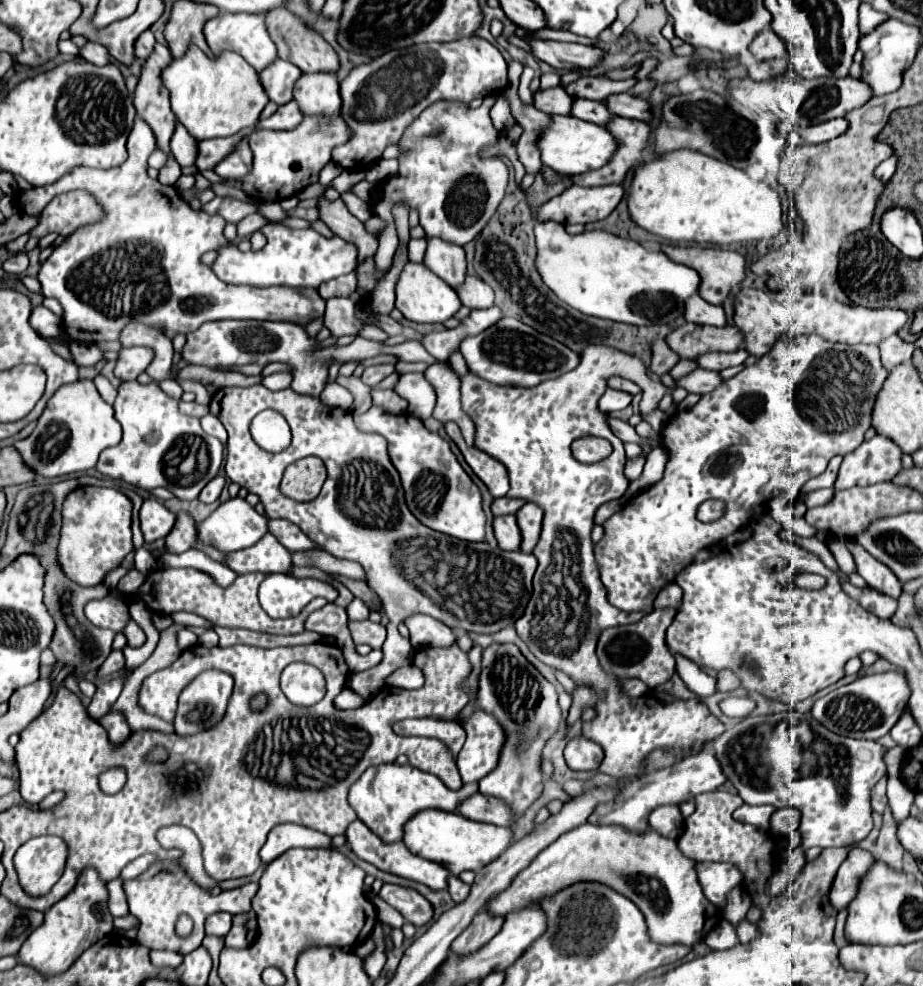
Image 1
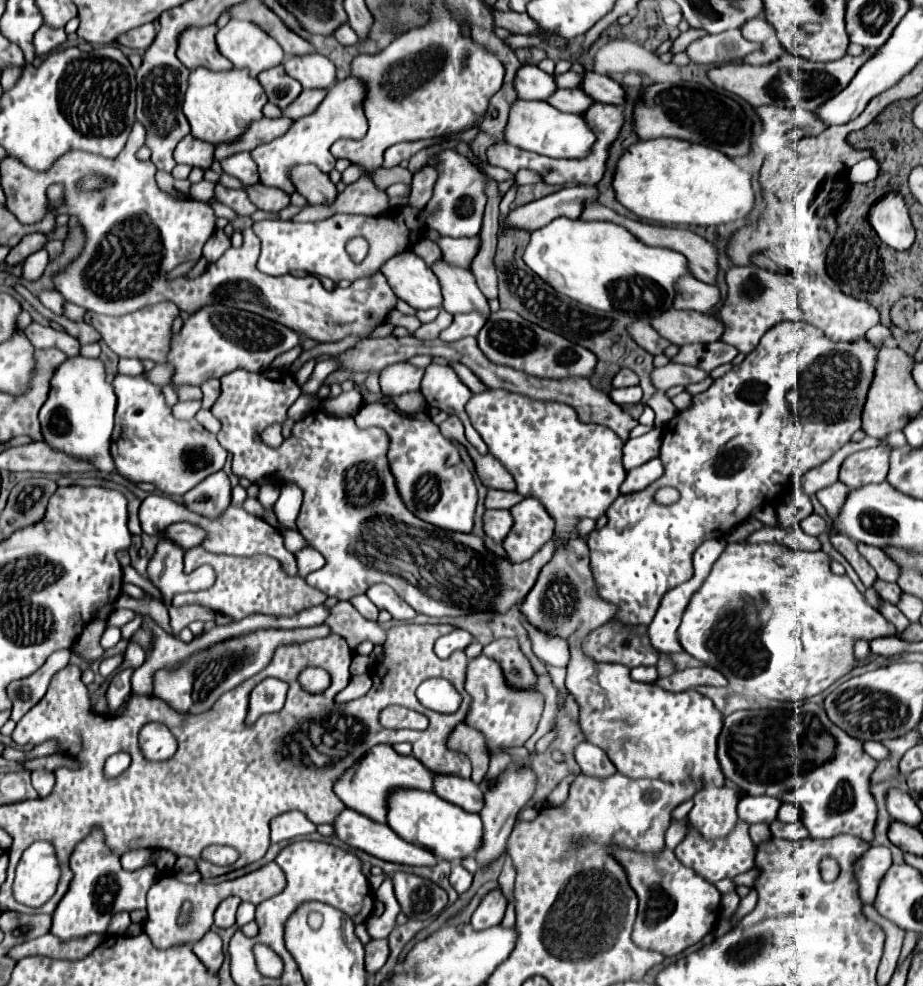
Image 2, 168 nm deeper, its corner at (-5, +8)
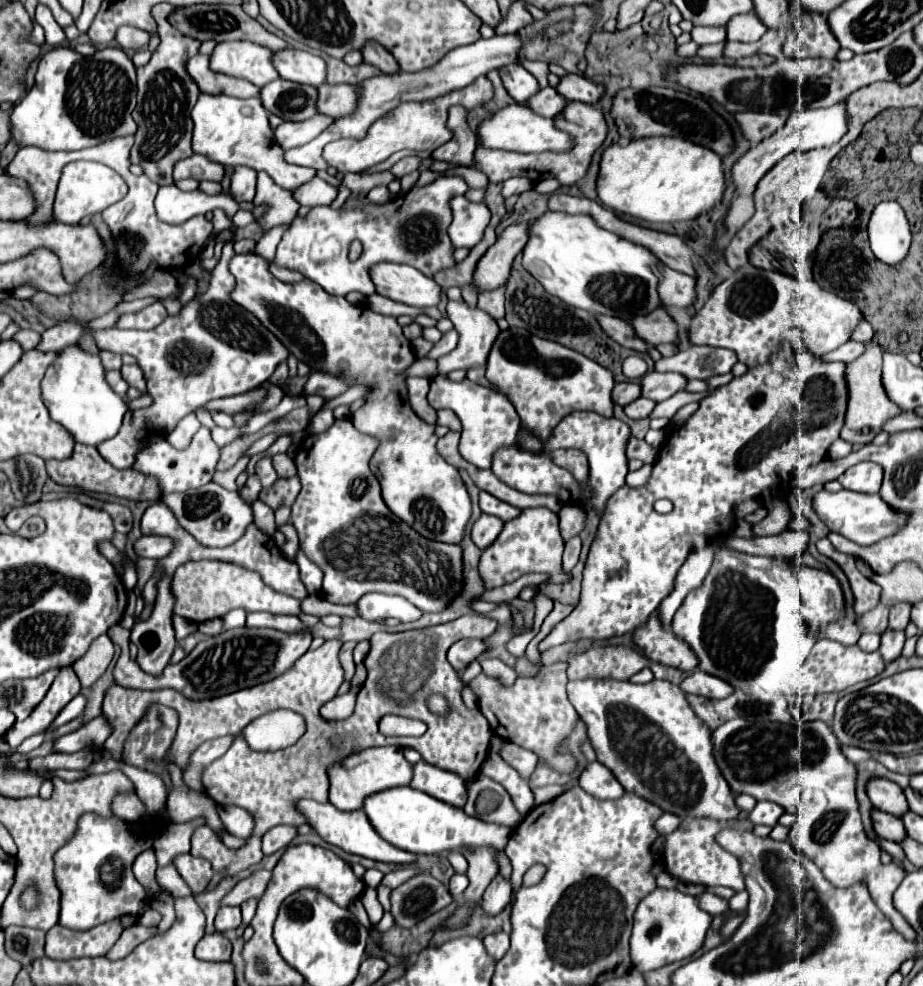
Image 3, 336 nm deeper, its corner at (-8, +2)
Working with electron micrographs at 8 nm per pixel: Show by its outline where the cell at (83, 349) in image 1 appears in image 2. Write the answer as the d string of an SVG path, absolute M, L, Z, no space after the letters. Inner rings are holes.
M32 323L30 327L24 329L26 337L30 337L30 343L38 347L58 347L68 353L68 357L78 357L80 355L80 341L66 331L54 331L52 327L42 327L38 323Z

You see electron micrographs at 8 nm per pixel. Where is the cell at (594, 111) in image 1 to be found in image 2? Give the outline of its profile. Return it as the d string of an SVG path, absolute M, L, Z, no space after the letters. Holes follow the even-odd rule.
M576 87L576 89L556 89L556 93L548 99L548 103L560 111L582 115L586 113L586 109L590 109L594 99L588 97L580 87Z

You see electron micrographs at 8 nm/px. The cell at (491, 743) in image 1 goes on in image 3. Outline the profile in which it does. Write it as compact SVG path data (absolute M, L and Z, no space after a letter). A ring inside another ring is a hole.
M565 661L543 665L537 671L537 675L517 677L517 681L511 687L501 687L495 679L489 679L481 673L469 683L469 687L477 693L479 711L487 717L491 731L495 735L511 743L517 743L523 749L533 751L539 757L539 763L549 765L549 769L557 773L575 773L577 771L575 757L569 751L561 749L561 743L569 739L579 721L579 715L575 713L565 693L567 685L565 671L567 671Z

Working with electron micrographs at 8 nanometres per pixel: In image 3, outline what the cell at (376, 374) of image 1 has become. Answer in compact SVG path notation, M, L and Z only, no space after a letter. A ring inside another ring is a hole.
M449 301L447 315L449 315L449 319L453 321L453 325L455 325L455 329L459 333L459 343L449 355L445 355L445 357L441 357L437 361L439 363L439 373L451 373L455 369L471 369L471 367L485 365L487 357L489 357L489 351L493 347L493 339L497 339L497 335L501 333L501 329L497 327L495 319L491 319L481 309L469 309L465 301L461 301L461 303Z

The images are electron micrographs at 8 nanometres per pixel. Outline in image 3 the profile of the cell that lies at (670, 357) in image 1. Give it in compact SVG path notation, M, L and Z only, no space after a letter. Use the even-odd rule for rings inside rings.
M595 315L595 319L597 319L597 323L601 325L601 329L603 329L613 341L617 341L619 345L623 345L623 347L627 347L627 349L633 349L633 351L641 351L641 353L647 351L649 345L641 343L641 339L633 333L633 329L631 329L631 325L629 325L627 321L621 321L621 319L617 319L617 317L603 317L603 315Z

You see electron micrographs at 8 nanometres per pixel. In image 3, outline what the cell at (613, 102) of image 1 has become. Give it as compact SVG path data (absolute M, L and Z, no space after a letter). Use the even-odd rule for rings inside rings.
M569 73L559 79L559 85L555 87L555 91L561 91L561 95L565 95L565 99L569 101L583 101L583 103L595 105L603 93L603 87L593 83L591 79Z

